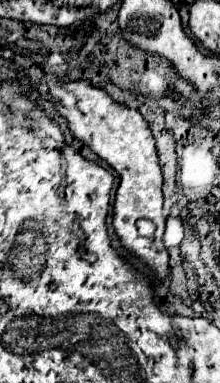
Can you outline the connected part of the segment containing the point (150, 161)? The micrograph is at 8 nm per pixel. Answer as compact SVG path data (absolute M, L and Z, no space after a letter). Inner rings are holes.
M81 80L81 92L75 92L77 104L73 108L65 108L57 104L57 110L69 122L71 134L85 142L99 158L103 158L119 176L119 188L115 196L115 214L113 214L113 228L121 238L121 244L131 250L141 262L149 264L151 270L165 278L169 276L169 254L163 246L163 232L165 232L165 216L163 216L163 194L161 194L161 168L157 162L155 138L149 130L147 120L141 116L139 110L131 110L125 104L111 100L111 96L103 88L95 88L89 80ZM139 218L151 220L155 224L153 238L143 238L137 234L135 222Z

